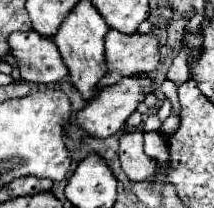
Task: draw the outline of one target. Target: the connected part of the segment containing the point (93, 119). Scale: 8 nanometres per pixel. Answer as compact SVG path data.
M144 73L144 75L138 75L138 79L134 77L124 77L120 83L112 85L112 87L104 87L98 91L98 95L78 113L78 125L80 127L86 127L86 131L92 135L92 137L110 137L114 135L122 123L136 111L138 103L144 101L144 97L148 93L154 93L156 87L152 83L152 79Z

